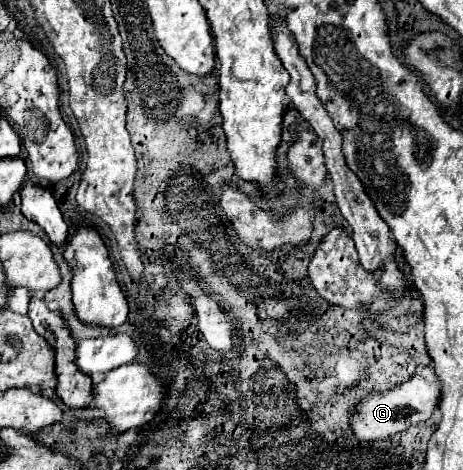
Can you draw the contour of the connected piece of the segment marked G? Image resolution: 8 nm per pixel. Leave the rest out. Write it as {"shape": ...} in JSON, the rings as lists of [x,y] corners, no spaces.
{"shape":[[[415,375],[413,379],[395,387],[393,391],[367,395],[363,399],[363,403],[357,407],[357,413],[353,415],[353,431],[363,441],[389,439],[391,435],[407,429],[409,425],[429,419],[435,413],[435,409],[439,407],[439,397],[441,397],[439,381],[425,381],[423,377]]]}

